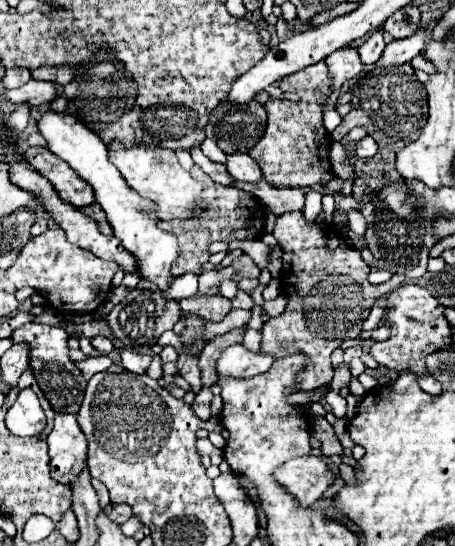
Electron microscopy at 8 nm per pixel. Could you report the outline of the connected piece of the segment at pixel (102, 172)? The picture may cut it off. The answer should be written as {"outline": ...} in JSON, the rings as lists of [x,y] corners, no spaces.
{"outline":[[[51,110],[45,112],[37,120],[37,128],[41,136],[47,140],[47,148],[61,160],[69,162],[71,168],[93,186],[97,204],[101,204],[101,208],[105,210],[115,236],[137,258],[141,278],[157,284],[159,290],[169,290],[173,282],[171,264],[177,258],[177,238],[157,228],[157,218],[151,212],[153,204],[149,200],[143,200],[141,196],[137,196],[137,192],[127,188],[123,176],[107,160],[107,146],[103,144],[103,140],[95,132],[89,132],[89,128],[81,124],[81,120],[73,120],[73,116],[69,114],[59,114]]]}

